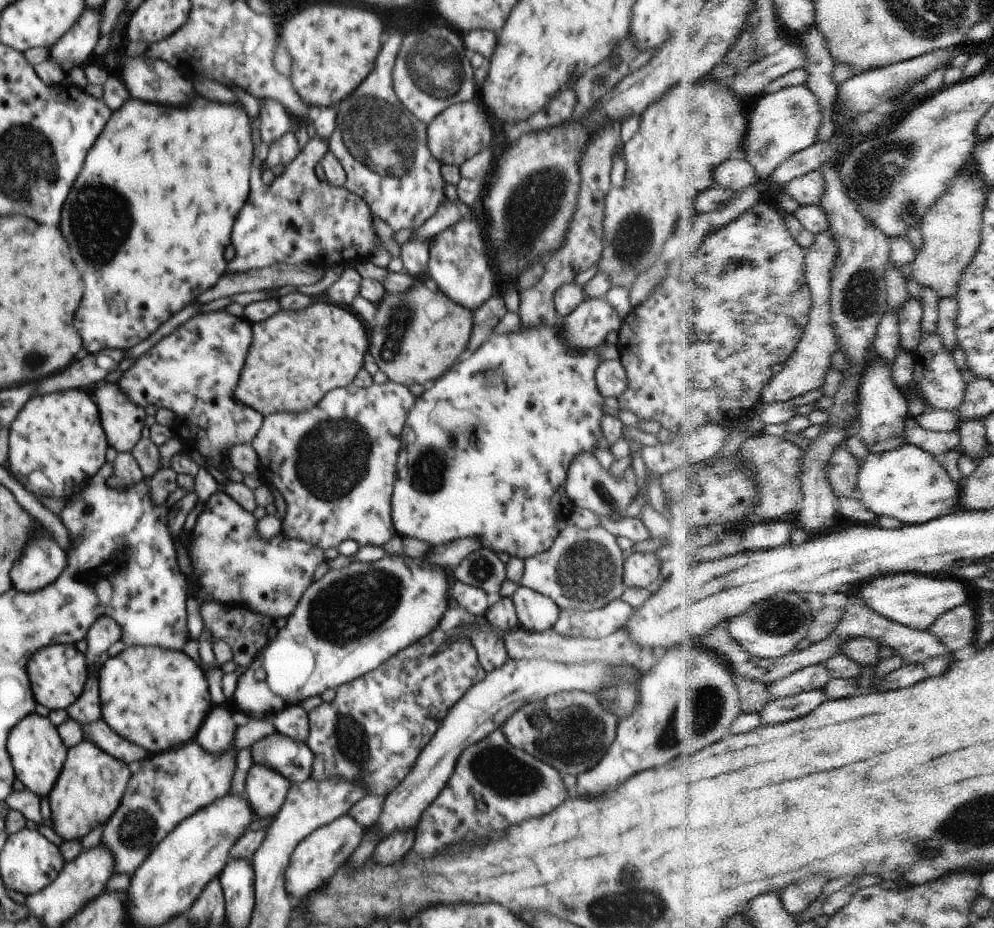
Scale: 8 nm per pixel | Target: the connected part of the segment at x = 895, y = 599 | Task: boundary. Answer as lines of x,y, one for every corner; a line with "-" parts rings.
916,572
877,577
863,585
860,597
867,606
890,621
920,631
929,631
942,616
968,603
968,592
960,579
934,578

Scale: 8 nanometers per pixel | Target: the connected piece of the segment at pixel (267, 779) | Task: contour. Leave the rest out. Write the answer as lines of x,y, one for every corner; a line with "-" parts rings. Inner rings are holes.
256,764
250,767
246,779
246,796
255,819
274,820
291,787
289,780
268,768

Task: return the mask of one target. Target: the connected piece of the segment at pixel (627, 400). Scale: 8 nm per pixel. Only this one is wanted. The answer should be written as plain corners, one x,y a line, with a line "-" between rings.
759,202
738,220
711,234
709,239
698,248
686,249
686,258
682,258
680,252
682,250
678,249
667,257
659,271
654,293
635,307
622,321
616,345
629,382
624,394
617,398
619,410
632,410
639,422
654,422
674,434
685,431
693,432
711,423
730,427
734,422
746,417
748,412
763,401
764,390
776,376
772,368
776,364
786,365
795,355
800,344
803,343
804,334
806,334
811,320
812,308
814,308
812,288
808,284
807,276
807,258
811,250
804,248
795,239
791,229
788,228
784,215
765,202

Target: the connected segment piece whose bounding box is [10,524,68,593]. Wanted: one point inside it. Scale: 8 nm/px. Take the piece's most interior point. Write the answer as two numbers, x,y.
42,561

